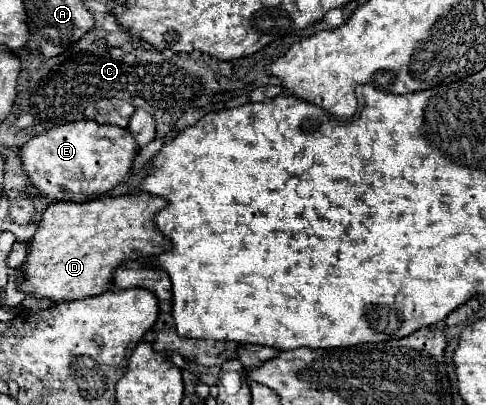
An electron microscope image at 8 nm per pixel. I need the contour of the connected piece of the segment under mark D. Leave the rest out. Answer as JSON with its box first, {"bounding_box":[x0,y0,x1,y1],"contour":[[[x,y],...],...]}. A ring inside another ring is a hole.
{"bounding_box":[20,192,172,302],"contour":[[[148,192],[118,198],[100,196],[82,204],[50,204],[30,242],[20,290],[32,298],[48,298],[52,302],[82,300],[104,294],[112,286],[114,270],[124,260],[158,256],[172,248],[172,242],[154,224],[154,214],[166,204],[166,198]]]}

